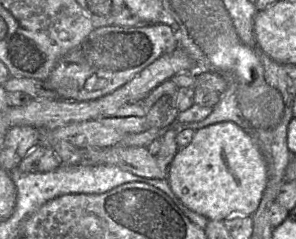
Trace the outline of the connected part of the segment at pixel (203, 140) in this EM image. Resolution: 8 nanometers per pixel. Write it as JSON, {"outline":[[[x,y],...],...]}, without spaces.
{"outline":[[[233,122],[198,129],[191,142],[180,148],[170,163],[166,179],[173,193],[193,212],[208,220],[252,216],[267,183],[266,162],[251,137]]]}

